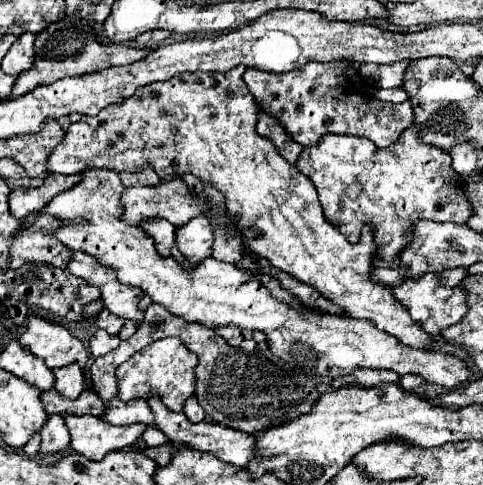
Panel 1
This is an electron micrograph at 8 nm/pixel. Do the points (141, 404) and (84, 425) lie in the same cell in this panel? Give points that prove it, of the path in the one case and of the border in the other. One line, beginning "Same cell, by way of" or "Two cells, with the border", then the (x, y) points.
Two cells, with the border (102, 418), (104, 419), (104, 421), (107, 421), (112, 425), (126, 426), (133, 425), (134, 423), (143, 423), (147, 428)

